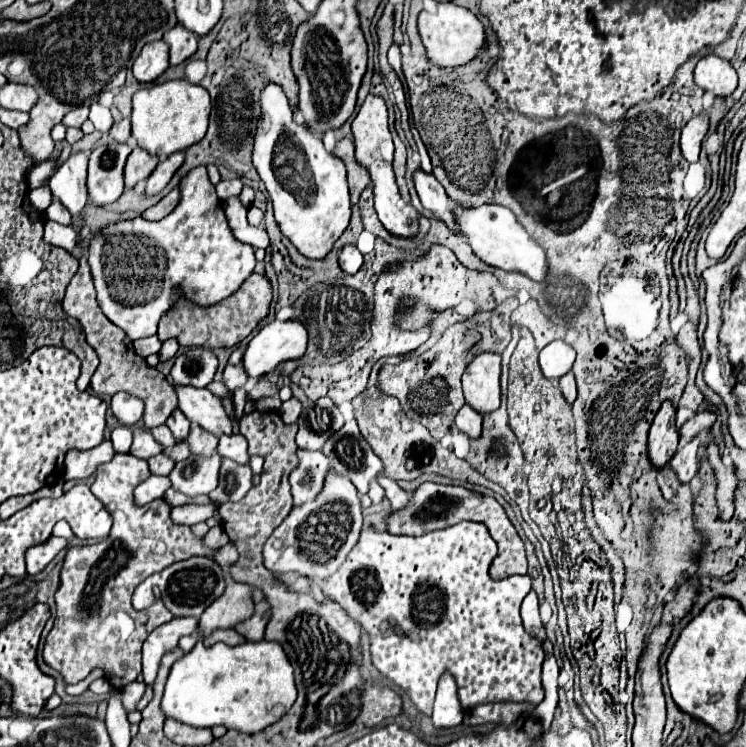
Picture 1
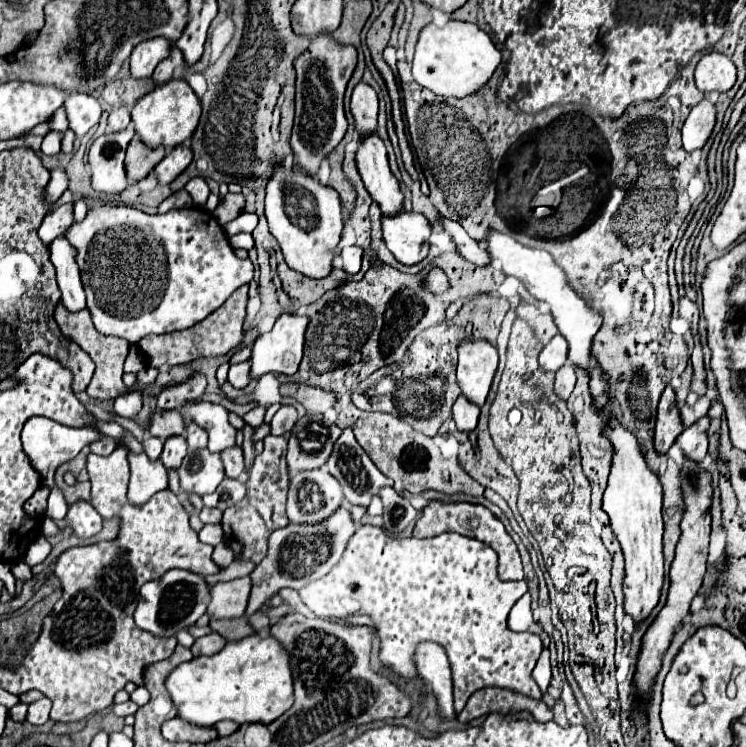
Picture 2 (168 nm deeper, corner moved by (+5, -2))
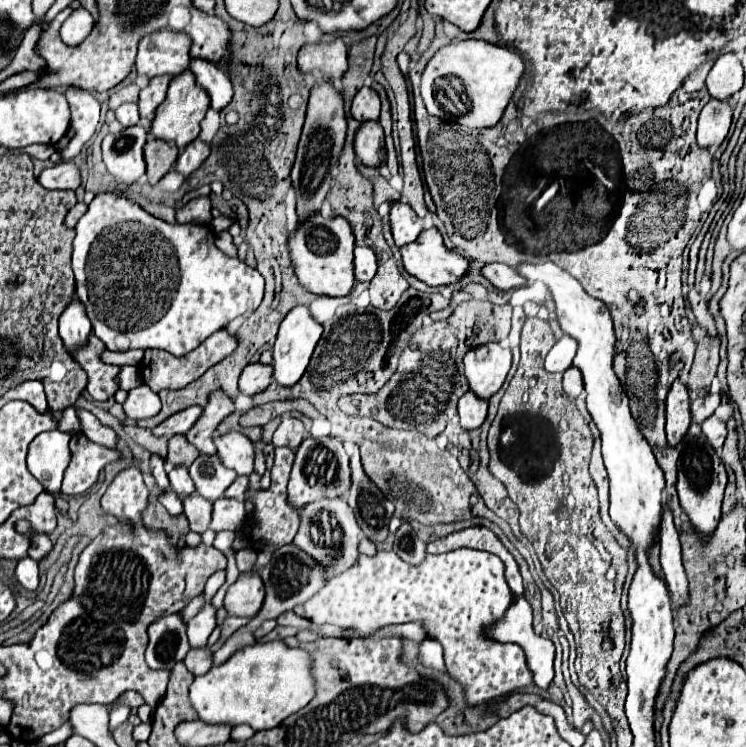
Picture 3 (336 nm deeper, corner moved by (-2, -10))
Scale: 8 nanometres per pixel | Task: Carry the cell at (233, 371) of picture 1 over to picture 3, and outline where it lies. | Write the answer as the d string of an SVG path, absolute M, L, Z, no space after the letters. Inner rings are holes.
M248 364L242 370L238 388L240 388L240 392L244 392L248 396L254 396L258 392L264 392L268 388L270 380L272 380L272 366L266 366L266 364Z

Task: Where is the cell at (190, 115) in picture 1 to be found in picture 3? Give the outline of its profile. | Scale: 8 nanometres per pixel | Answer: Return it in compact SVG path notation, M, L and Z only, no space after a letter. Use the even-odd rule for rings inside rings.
M184 70L182 74L174 76L170 80L168 96L160 104L160 110L156 110L156 118L152 122L150 134L154 138L164 140L164 142L172 142L174 146L178 146L178 150L182 150L184 146L188 146L192 140L198 138L198 134L200 134L200 122L204 120L208 108L210 108L210 96L196 84L194 74L190 70Z

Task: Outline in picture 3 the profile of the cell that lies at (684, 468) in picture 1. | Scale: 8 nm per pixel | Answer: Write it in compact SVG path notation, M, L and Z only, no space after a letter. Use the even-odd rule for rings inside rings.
M712 414L710 418L706 418L706 420L702 422L702 430L704 430L706 438L712 442L712 446L714 446L716 450L722 448L724 440L726 440L726 434L728 434L728 430L726 430L726 422L718 420L718 418Z

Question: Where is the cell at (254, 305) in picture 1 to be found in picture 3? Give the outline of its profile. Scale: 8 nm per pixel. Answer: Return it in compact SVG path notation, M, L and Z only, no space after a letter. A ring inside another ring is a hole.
M218 330L216 334L212 334L212 338L206 338L204 344L200 344L190 354L180 356L180 358L164 352L164 350L146 350L138 370L142 374L142 382L148 384L154 392L160 392L160 390L180 390L186 384L190 384L192 380L200 378L210 366L218 364L222 358L226 358L230 352L234 352L236 344L238 342L236 342L234 336L230 336L226 330Z

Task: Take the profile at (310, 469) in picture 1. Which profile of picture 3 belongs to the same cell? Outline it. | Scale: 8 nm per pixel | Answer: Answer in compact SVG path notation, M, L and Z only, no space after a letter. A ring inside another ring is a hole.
M322 498L320 502L312 502L312 506L304 508L304 514L300 516L300 530L294 538L294 546L304 550L308 556L312 556L322 568L324 578L330 580L342 572L346 572L350 566L358 562L358 542L360 542L360 528L356 524L356 518L352 510L348 510L348 504L344 498Z

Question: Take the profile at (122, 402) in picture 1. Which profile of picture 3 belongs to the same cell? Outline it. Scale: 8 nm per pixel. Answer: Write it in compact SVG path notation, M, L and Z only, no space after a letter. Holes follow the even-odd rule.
M138 386L128 392L126 402L122 404L124 412L132 420L142 420L142 418L152 418L160 412L160 398L156 392L148 390L148 386Z

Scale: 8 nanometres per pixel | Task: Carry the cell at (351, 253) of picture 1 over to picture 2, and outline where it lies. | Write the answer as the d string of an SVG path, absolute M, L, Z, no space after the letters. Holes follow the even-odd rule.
M349 246L349 248L343 248L341 252L341 260L343 260L343 270L353 276L361 270L361 256L363 256L363 250L357 248L357 246Z

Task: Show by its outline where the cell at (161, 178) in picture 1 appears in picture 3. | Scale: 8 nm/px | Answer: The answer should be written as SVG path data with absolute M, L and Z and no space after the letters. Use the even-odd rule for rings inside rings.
M196 138L196 140L190 142L190 144L182 150L182 154L178 156L178 160L176 160L176 170L188 178L188 176L208 158L208 154L210 154L210 146L208 146L206 142L202 142L200 138Z

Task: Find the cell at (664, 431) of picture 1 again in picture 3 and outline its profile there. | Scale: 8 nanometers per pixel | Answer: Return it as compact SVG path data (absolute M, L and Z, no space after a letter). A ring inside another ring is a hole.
M676 380L666 398L666 436L670 446L676 446L684 438L690 426L690 398L688 388Z

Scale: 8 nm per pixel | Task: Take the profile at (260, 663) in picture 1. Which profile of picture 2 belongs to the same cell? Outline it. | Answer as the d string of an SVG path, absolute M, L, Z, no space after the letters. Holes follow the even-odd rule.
M245 636L237 642L227 642L225 648L213 656L197 656L189 662L179 664L165 680L167 692L177 706L177 716L189 724L195 726L213 726L221 720L231 720L237 724L251 724L261 722L269 724L275 718L279 718L283 712L287 712L293 704L293 678L289 668L289 656L285 654L285 648L271 636Z

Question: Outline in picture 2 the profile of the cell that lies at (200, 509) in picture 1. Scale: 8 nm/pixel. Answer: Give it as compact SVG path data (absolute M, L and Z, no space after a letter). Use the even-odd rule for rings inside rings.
M201 508L201 512L199 512L199 518L201 518L201 522L203 524L219 524L221 522L221 510L217 510L217 508Z

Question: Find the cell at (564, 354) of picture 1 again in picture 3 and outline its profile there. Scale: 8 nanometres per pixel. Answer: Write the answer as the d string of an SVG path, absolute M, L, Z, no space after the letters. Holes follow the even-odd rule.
M564 334L564 336L552 346L552 350L548 352L544 368L546 368L548 372L564 372L564 370L568 370L568 368L572 366L572 358L574 358L574 354L576 354L576 348L578 348L578 342L576 342L572 336Z

